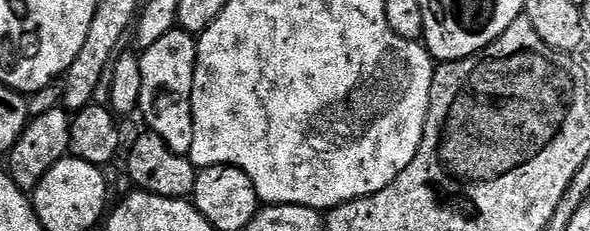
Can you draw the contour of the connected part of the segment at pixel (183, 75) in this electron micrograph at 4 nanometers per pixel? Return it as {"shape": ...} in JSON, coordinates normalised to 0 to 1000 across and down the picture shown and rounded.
{"shape":[[[293,121],[268,190],[254,190],[254,208],[236,238],[241,294],[241,416],[236,489],[244,494],[244,528],[253,567],[266,580],[298,667],[317,675],[322,623],[329,623],[329,519],[325,515],[325,385],[329,381],[329,294],[332,290],[334,169],[314,130]]]}

